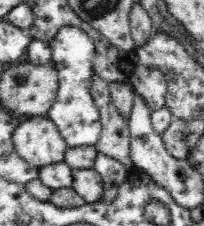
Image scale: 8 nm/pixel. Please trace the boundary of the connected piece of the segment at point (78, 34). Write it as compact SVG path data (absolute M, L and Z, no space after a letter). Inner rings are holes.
M72 26L61 27L56 37L48 42L52 65L58 72L59 87L47 116L57 126L68 148L95 146L102 131L100 111L90 94L90 85L95 77L94 61L98 58L96 46L84 30Z

